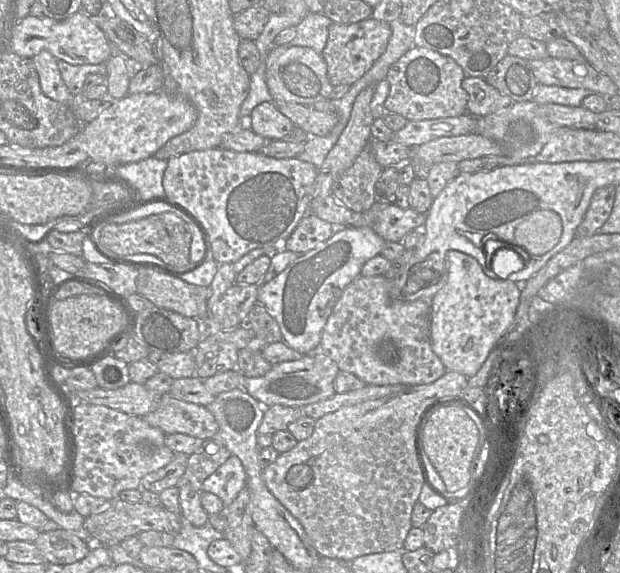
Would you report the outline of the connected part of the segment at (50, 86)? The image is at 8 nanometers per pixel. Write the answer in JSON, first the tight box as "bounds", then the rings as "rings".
{"bounds":[31,51,72,103],"rings":[[[41,51],[31,60],[39,76],[42,92],[54,101],[70,103],[72,94],[61,77],[58,59],[48,51]]]}

